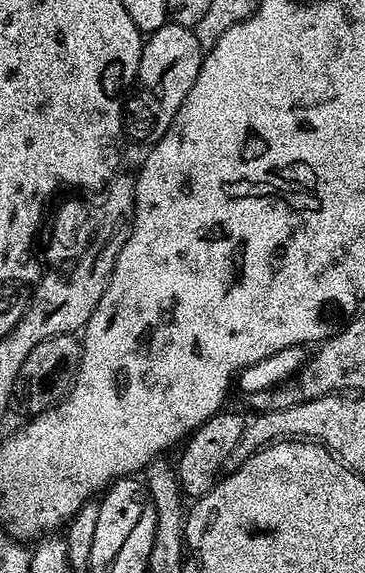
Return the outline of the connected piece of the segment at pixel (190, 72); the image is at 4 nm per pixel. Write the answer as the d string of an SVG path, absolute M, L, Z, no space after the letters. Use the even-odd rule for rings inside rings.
M168 21L163 28L159 28L154 34L148 35L144 39L137 69L137 81L135 89L132 91L134 94L130 98L128 95L123 102L123 130L128 141L130 138L133 142L152 144L165 135L167 128L171 128L171 124L175 120L175 112L179 112L183 100L187 100L187 92L191 92L191 84L195 84L195 80L199 76L202 57L203 48L197 39L196 29L188 26L180 26Z

